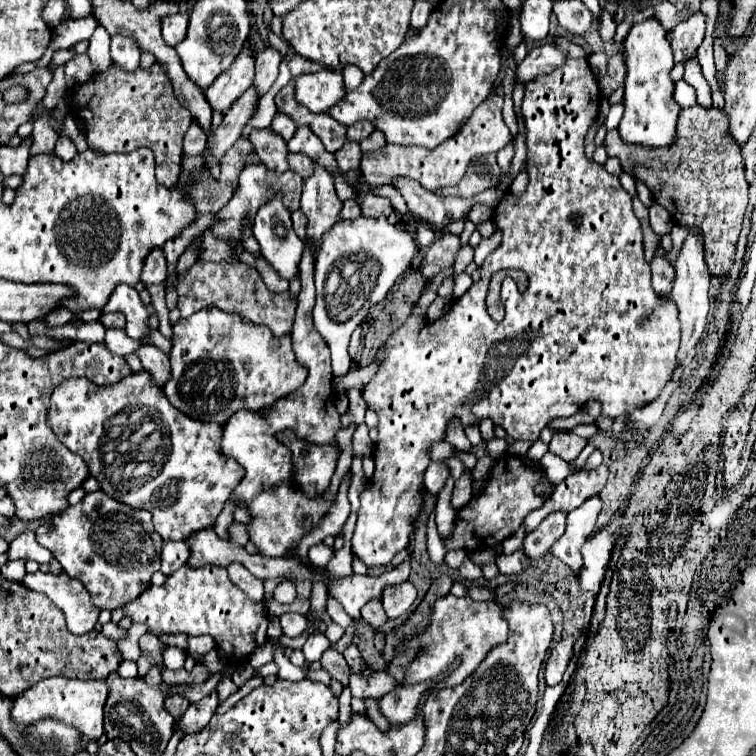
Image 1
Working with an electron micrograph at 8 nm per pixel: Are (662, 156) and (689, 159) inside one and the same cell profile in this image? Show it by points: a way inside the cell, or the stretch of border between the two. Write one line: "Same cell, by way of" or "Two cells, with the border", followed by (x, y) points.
Same cell, by way of (679, 149)

